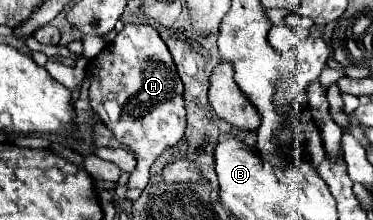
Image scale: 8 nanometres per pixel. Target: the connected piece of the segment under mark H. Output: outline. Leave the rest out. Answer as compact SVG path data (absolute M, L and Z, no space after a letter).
M125 24L125 28L107 44L93 60L87 64L87 74L91 80L89 86L89 106L99 114L103 124L115 134L119 144L135 154L139 166L131 172L129 188L145 188L149 180L149 168L155 158L173 148L185 132L185 106L183 106L183 84L173 66L173 58L161 40L159 32L149 24Z

